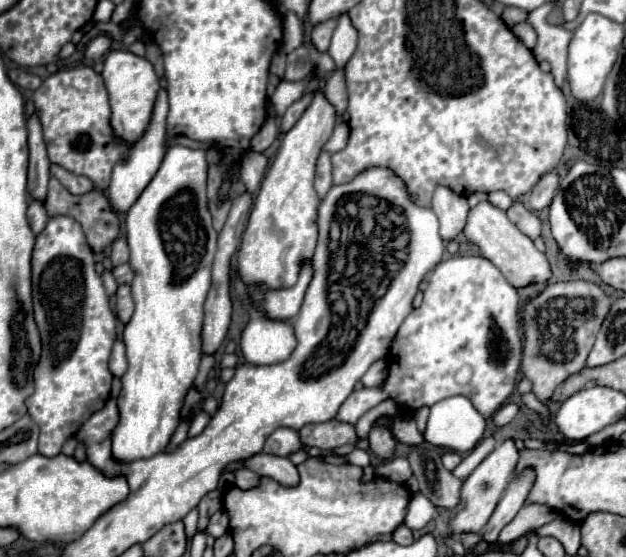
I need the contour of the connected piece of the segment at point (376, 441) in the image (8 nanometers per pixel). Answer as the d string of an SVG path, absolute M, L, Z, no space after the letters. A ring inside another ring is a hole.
M373 423L367 439L369 439L371 453L377 455L379 459L387 459L387 457L393 455L393 451L395 451L395 439L393 439L393 435L389 433L389 429L385 425Z

